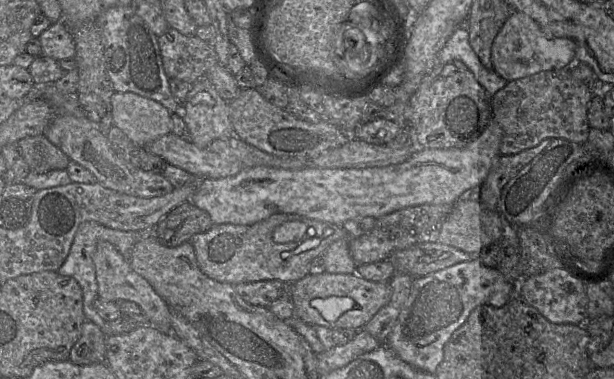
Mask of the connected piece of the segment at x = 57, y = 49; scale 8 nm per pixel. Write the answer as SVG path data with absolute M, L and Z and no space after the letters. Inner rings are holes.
M63 20L51 24L38 38L42 55L56 61L75 58L74 39Z

